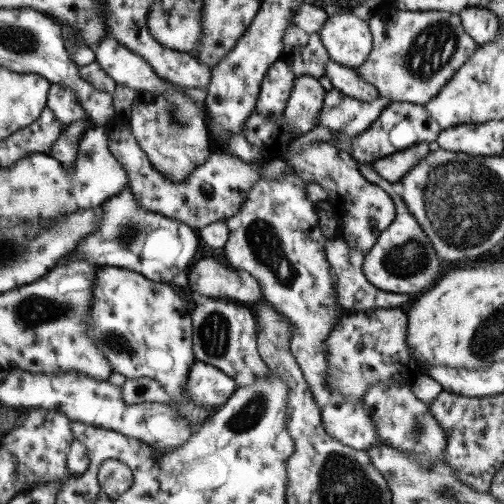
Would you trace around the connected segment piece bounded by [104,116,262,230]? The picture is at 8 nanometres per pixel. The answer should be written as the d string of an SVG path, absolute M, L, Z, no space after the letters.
M124 116L112 117L104 126L108 136L108 148L128 172L132 194L138 207L179 220L195 230L216 221L227 220L238 213L248 191L262 172L262 163L246 162L234 155L216 152L211 153L204 164L194 169L186 179L172 181L154 169Z

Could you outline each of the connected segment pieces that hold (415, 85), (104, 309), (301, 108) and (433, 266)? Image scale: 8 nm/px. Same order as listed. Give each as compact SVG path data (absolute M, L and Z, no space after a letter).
M391 7L385 17L368 20L373 36L372 51L357 70L362 79L373 84L390 102L425 105L470 59L478 48L463 29L461 16L443 10L411 11Z
M101 266L96 272L94 300L86 327L98 349L112 363L114 372L128 379L148 377L168 392L170 403L198 430L214 412L195 404L188 395L188 372L194 364L192 306L172 283L154 282L130 269Z
M307 75L295 78L294 88L283 112L286 124L292 128L292 141L317 127L325 94L326 90L319 79Z
M359 163L362 176L369 182L380 186L394 202L396 218L384 232L380 233L374 246L367 251L362 262L362 270L370 283L380 290L394 294L420 294L431 289L441 277L447 266L436 254L430 237L423 231L417 220L410 214L402 201L402 183L386 182L382 176L375 173L371 164Z

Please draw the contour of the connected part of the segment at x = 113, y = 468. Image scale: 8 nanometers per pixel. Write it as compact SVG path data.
M120 460L102 462L98 474L99 487L107 498L117 498L133 484L133 471Z

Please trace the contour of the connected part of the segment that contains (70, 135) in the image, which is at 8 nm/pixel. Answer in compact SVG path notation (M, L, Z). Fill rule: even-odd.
M88 119L76 121L65 126L60 138L53 144L48 154L60 161L65 169L72 169L74 159L78 155L80 139L86 130L92 127Z

